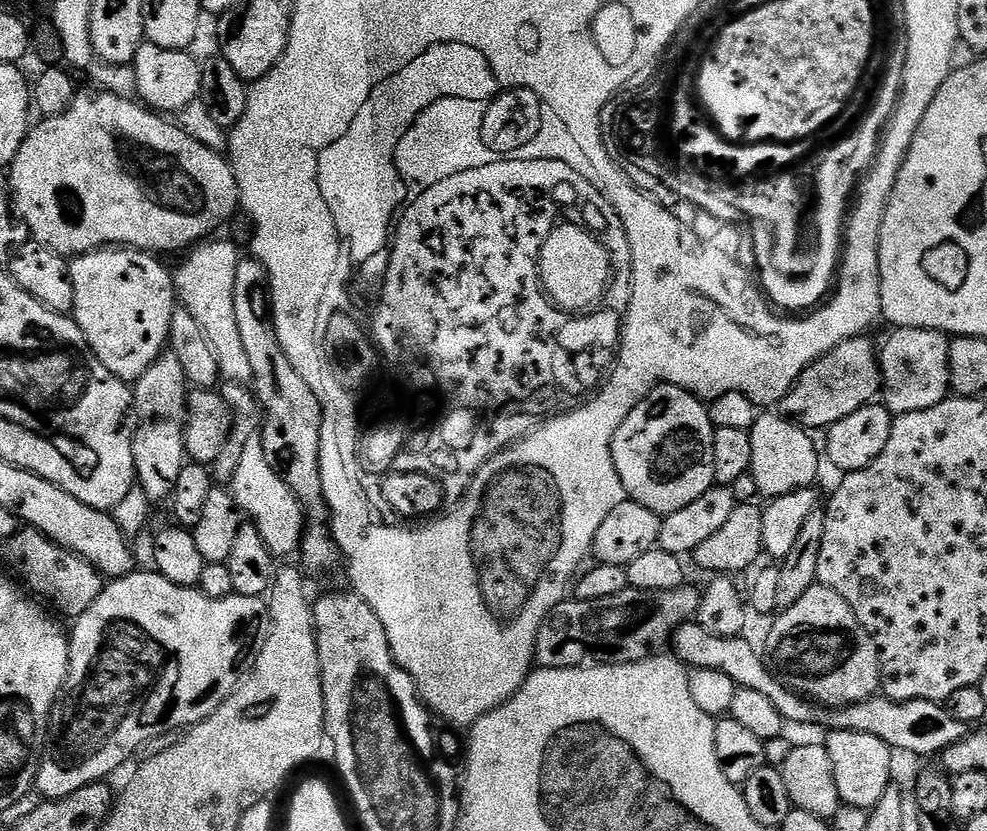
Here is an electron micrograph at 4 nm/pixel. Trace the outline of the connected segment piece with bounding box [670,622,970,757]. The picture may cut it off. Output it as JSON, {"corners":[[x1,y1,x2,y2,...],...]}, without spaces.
{"corners":[[695,622,683,624,672,635,671,651,677,660,681,660,689,669,705,668,706,670,722,670,722,674,734,678,737,688,758,690,765,698,770,698,778,709,778,714,789,725,817,724,823,730,854,730,858,734,874,734,874,738,882,738,888,747,897,753,909,752,912,756,939,757,947,748,954,746,962,737,967,736,969,725,956,720,943,703,935,704,932,700,917,698,915,700,892,700,889,696,877,694,857,704,848,704,844,708,830,708,801,696,799,692,788,687,781,677,766,663,765,657,756,653,754,645,744,636,722,638,718,634,710,634,703,626]]}

